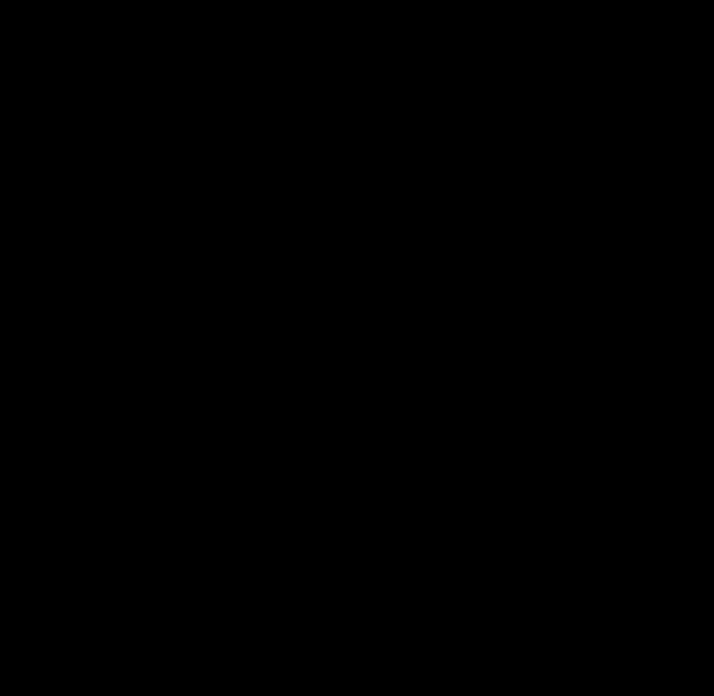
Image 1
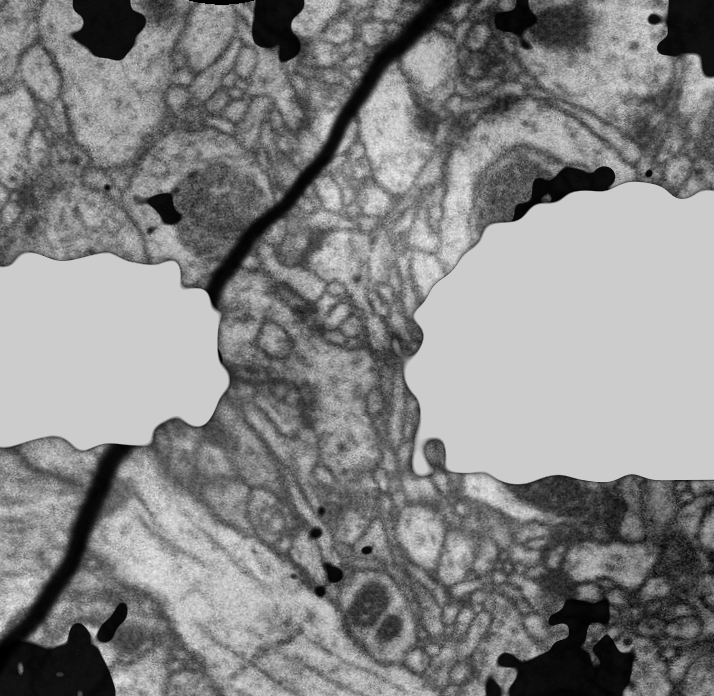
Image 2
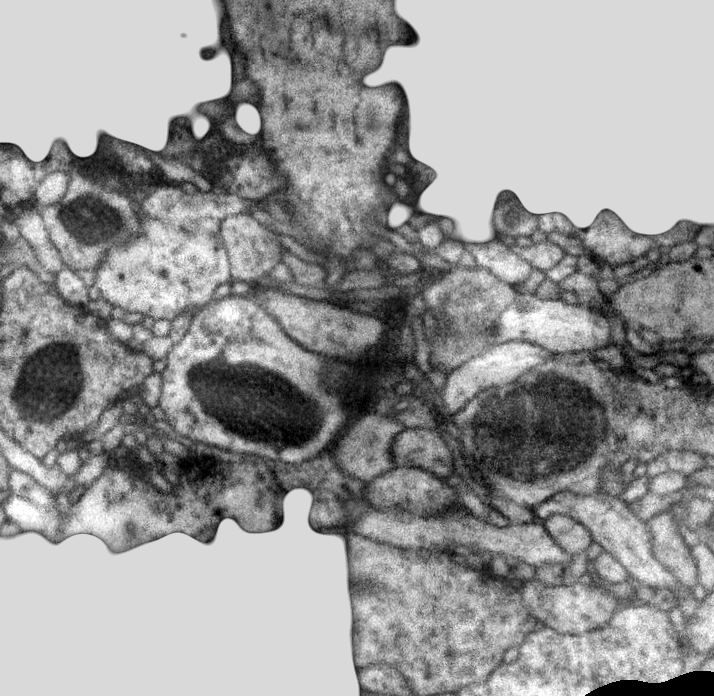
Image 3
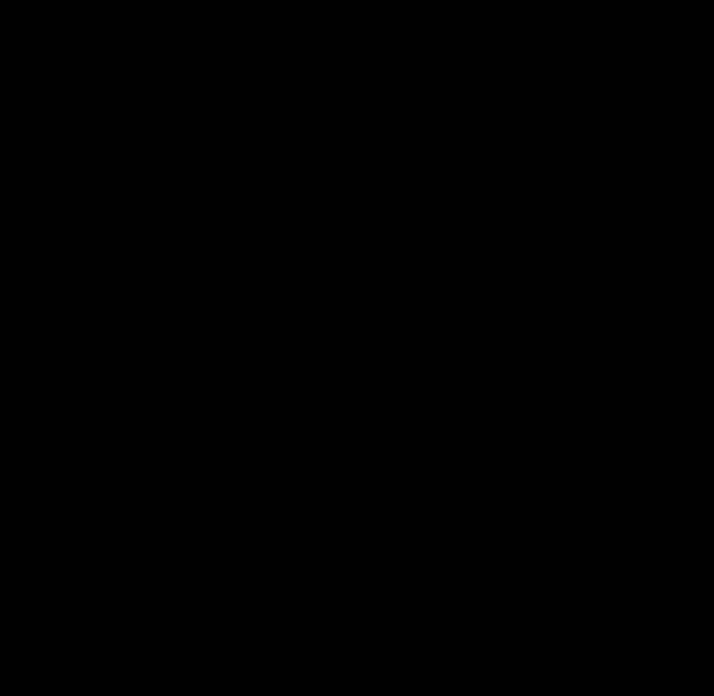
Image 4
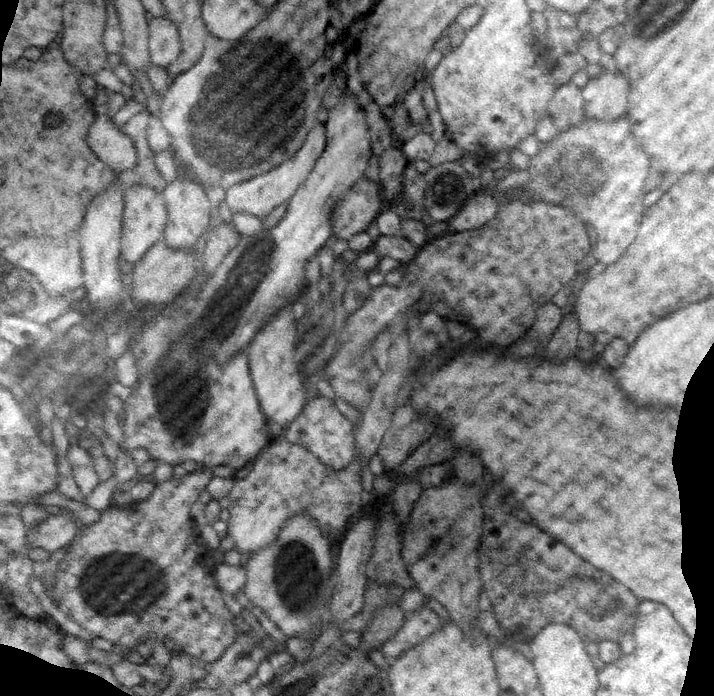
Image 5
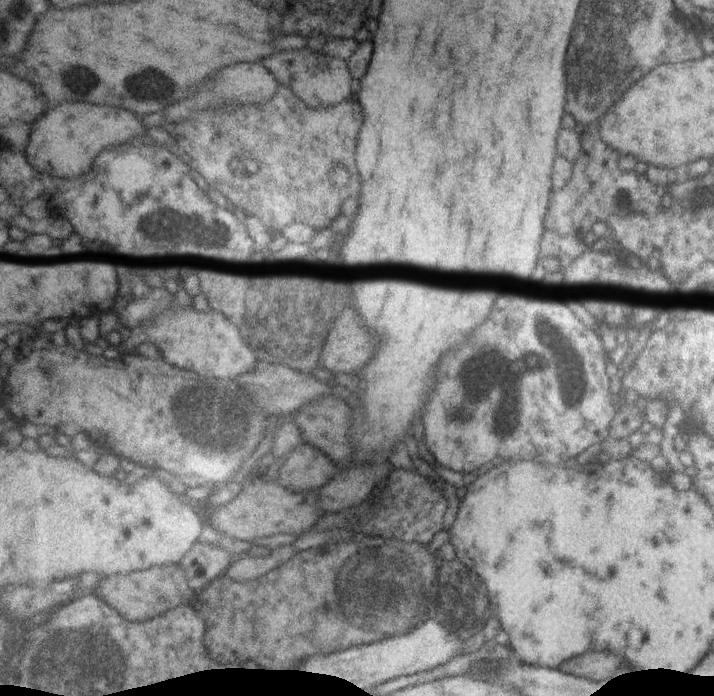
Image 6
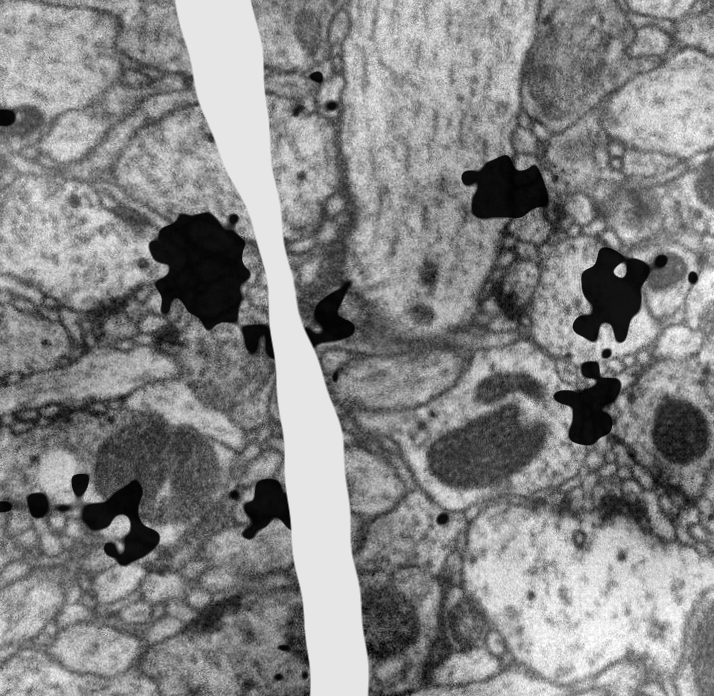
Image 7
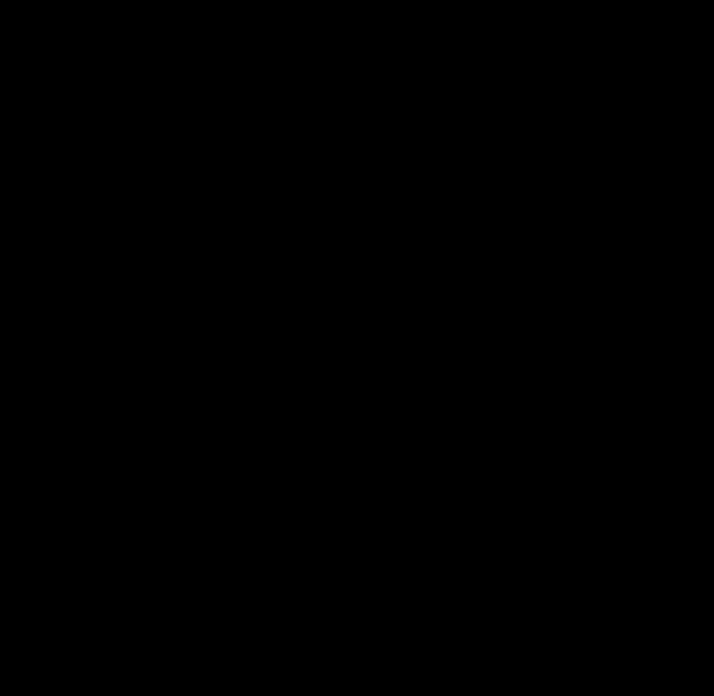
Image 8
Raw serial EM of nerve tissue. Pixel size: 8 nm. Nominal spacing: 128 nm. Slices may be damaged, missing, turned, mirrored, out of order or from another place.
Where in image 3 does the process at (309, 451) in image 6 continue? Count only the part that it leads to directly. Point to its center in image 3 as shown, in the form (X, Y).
(425, 449)

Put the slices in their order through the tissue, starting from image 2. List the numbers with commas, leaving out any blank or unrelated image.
2, 5, 3, 7, 6

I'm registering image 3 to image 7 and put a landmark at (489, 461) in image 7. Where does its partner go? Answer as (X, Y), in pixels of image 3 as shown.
(268, 418)

